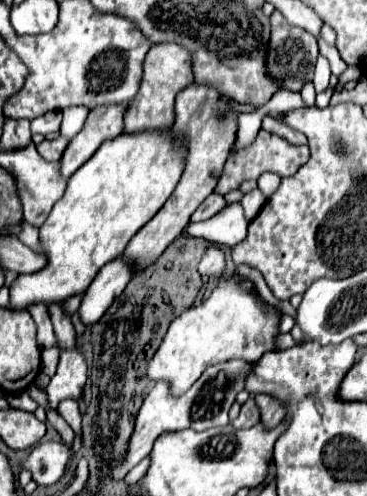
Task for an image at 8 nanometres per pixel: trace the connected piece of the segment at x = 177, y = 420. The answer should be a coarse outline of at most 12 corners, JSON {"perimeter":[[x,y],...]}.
{"perimeter":[[253,363],[209,367],[185,395],[155,383],[141,405],[123,479],[165,431],[225,427]]}

